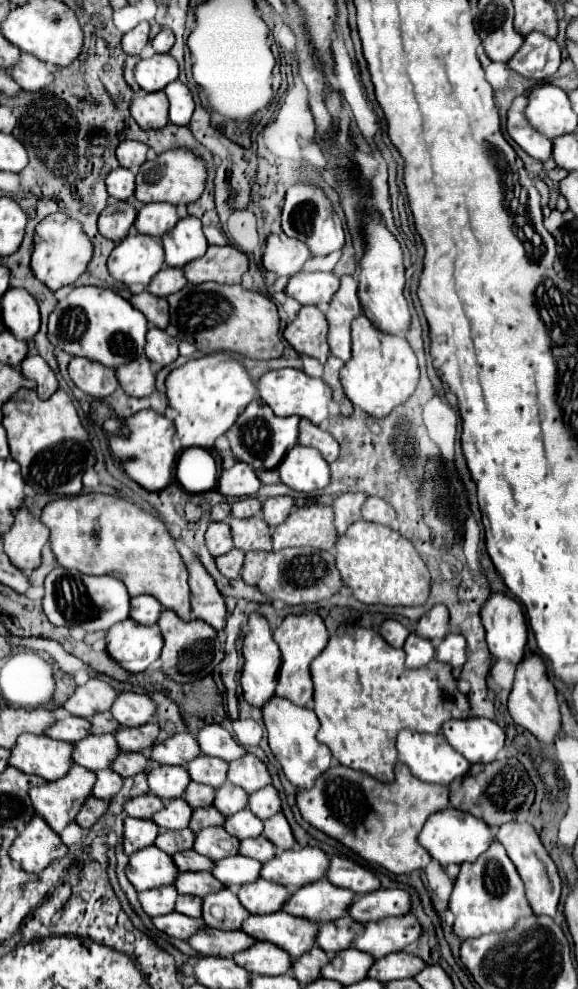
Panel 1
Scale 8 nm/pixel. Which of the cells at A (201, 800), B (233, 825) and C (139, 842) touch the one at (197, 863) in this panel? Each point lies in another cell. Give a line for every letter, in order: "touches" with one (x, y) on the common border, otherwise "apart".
A: apart
B: apart
C: apart

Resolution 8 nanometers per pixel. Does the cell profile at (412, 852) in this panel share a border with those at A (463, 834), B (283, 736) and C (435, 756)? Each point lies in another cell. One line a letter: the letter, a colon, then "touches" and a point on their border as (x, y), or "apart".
A: touches (421, 831)
B: touches (317, 779)
C: touches (419, 778)

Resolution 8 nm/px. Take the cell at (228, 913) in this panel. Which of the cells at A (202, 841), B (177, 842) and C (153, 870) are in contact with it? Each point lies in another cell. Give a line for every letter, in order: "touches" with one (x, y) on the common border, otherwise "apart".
A: apart
B: apart
C: apart

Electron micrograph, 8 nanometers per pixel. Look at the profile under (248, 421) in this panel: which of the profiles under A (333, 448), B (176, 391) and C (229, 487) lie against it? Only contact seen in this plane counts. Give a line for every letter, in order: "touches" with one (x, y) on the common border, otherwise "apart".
A: touches (298, 430)
B: touches (238, 417)
C: touches (248, 464)

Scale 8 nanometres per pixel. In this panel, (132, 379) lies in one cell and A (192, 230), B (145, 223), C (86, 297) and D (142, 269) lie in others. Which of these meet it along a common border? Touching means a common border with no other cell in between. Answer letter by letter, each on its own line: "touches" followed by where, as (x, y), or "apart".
A: apart
B: apart
C: touches (129, 362)
D: apart

